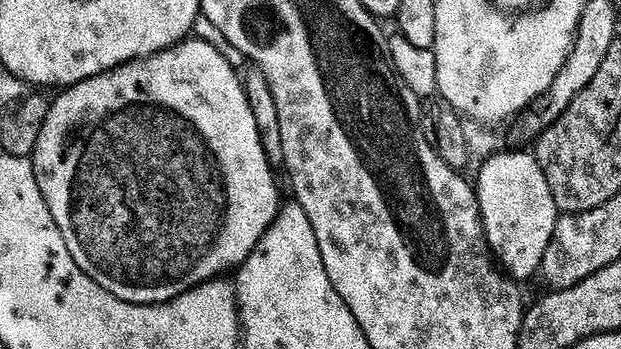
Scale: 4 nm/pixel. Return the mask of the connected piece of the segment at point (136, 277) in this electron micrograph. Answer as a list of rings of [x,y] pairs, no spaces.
[[[187,38],[163,52],[154,52],[151,56],[132,60],[130,64],[110,68],[100,76],[83,80],[80,84],[70,85],[59,94],[59,97],[54,97],[41,130],[41,138],[35,147],[35,177],[61,230],[61,238],[65,238],[65,246],[69,246],[69,254],[73,254],[73,262],[77,262],[79,269],[93,278],[93,282],[111,288],[112,294],[129,300],[169,301],[169,298],[177,298],[190,288],[198,288],[200,284],[238,269],[253,254],[280,213],[281,201],[275,189],[275,176],[271,173],[273,165],[263,149],[263,140],[245,84],[239,81],[230,62],[213,45]]]

